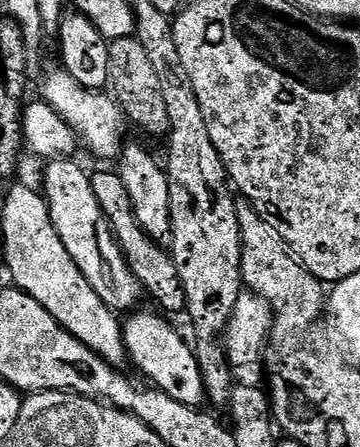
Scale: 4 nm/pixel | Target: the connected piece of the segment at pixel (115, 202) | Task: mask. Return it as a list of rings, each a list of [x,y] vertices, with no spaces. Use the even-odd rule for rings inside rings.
[[[117,170],[93,172],[90,175],[90,185],[92,193],[96,193],[96,201],[99,202],[100,209],[117,239],[123,257],[143,290],[156,299],[165,314],[183,314],[186,308],[186,298],[183,287],[179,283],[174,260],[161,246],[143,233],[140,225],[134,220],[134,210],[131,209],[128,195],[124,189],[124,181],[119,177]]]

